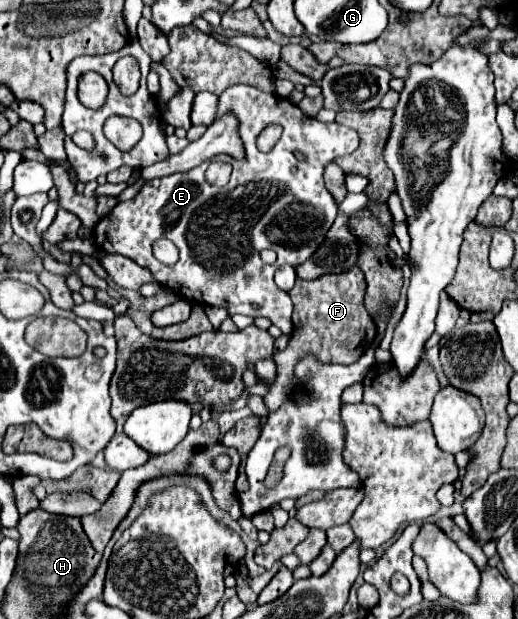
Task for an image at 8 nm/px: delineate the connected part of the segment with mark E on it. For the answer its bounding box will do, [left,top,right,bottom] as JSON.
[95,85,359,327]

